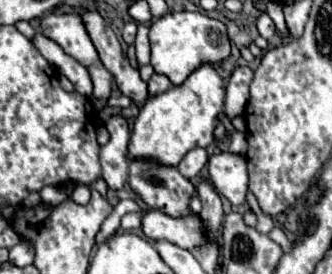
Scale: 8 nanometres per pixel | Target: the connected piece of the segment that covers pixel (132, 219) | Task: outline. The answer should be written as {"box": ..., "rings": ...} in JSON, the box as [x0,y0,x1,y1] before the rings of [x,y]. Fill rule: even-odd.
{"box":[121,211,147,229],"rings":[[[137,211],[137,213],[127,213],[127,215],[123,215],[121,227],[123,227],[123,229],[139,229],[141,223],[143,223],[145,213],[147,213],[147,211]]]}

